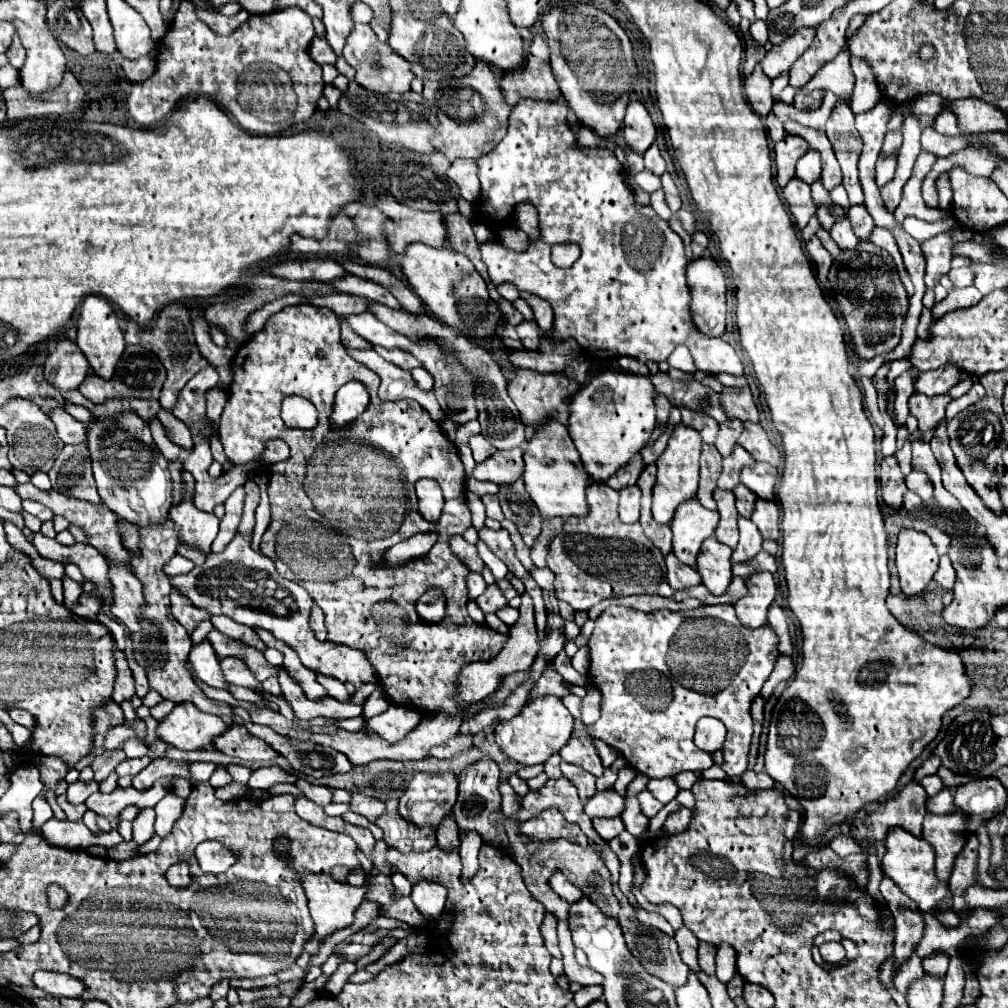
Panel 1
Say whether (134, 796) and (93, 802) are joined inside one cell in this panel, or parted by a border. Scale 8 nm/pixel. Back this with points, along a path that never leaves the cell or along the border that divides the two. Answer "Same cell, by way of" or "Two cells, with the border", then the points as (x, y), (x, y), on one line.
Same cell, by way of (105, 808)

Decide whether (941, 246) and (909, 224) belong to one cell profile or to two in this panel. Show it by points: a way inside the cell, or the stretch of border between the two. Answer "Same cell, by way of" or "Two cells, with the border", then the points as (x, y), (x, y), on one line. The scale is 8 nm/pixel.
Two cells, with the border (920, 243), (924, 243), (928, 239), (934, 239), (934, 237), (938, 236), (939, 234), (953, 232)

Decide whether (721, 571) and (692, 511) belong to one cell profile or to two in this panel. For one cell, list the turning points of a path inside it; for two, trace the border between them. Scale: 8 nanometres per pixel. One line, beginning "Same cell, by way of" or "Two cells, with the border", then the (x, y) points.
Two cells, with the border (696, 569), (698, 555), (701, 551), (702, 545), (705, 543), (705, 540), (708, 540), (711, 536), (714, 536)

